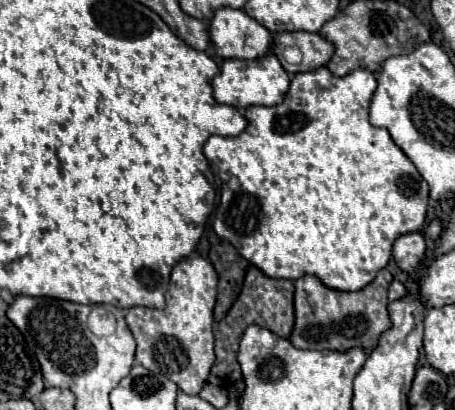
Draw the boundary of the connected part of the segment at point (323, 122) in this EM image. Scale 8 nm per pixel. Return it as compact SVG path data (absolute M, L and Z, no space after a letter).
M317 68L313 72L299 72L291 80L289 92L279 106L249 106L245 110L245 116L249 118L249 128L239 138L211 136L207 140L205 156L207 156L209 162L215 162L211 166L219 174L219 178L223 178L221 202L217 206L217 212L215 212L213 230L217 232L217 236L229 240L243 258L247 258L251 264L255 264L269 278L297 280L303 274L315 274L329 288L361 290L375 278L375 274L381 268L387 266L387 262L391 258L393 242L403 234L419 232L423 228L427 202L429 202L427 182L423 180L423 176L413 166L413 162L403 154L403 150L395 146L389 132L385 128L375 128L375 126L369 124L369 104L371 104L371 96L373 96L375 88L377 88L375 76L365 68L357 68L343 78L335 78L327 68Z

